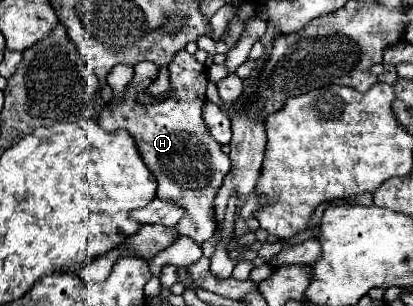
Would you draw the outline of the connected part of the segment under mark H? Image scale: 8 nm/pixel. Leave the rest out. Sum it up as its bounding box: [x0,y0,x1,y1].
[98,49,230,245]

